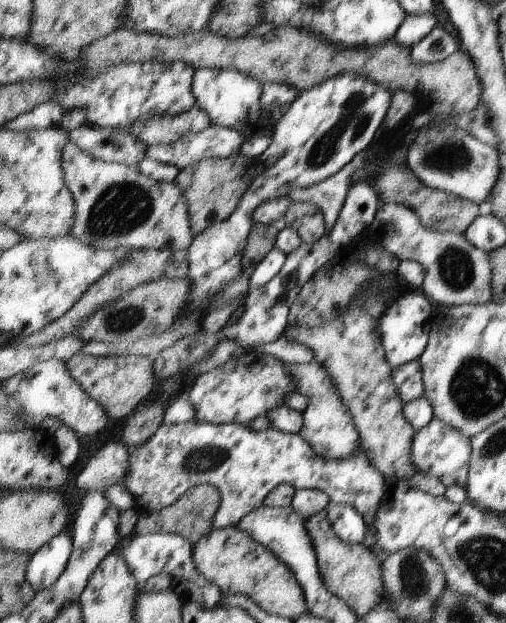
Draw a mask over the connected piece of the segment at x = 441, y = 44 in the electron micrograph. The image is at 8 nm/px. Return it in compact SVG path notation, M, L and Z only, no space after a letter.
M434 26L424 39L411 46L412 61L419 64L438 63L457 50L457 42L439 26Z

